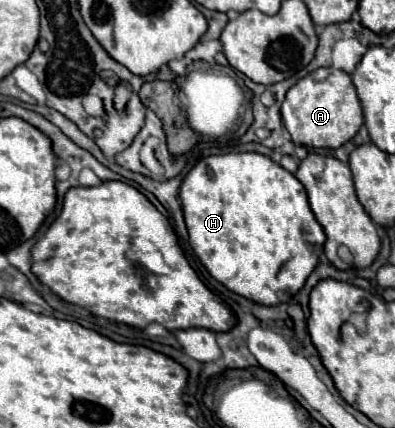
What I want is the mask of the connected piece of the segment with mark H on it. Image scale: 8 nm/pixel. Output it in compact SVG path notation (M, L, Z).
M225 153L199 159L179 187L179 199L189 231L189 243L205 269L233 293L261 305L279 305L291 299L315 269L323 253L325 233L311 213L301 181L261 153Z

